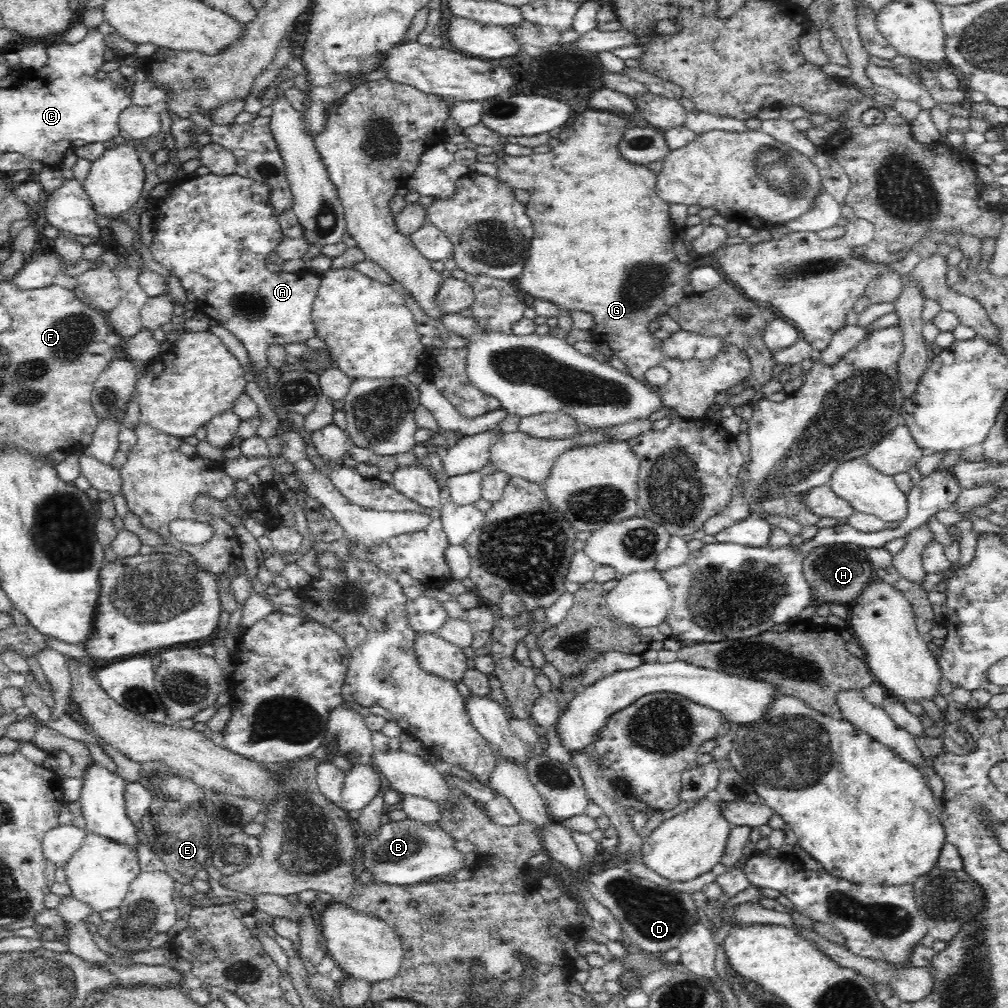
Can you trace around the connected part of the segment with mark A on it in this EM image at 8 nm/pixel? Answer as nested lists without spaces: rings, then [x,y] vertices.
[[[238,173],[230,176],[194,174],[171,184],[167,194],[152,201],[152,216],[156,220],[150,247],[153,257],[177,276],[187,292],[196,296],[199,312],[204,312],[238,338],[254,372],[249,377],[258,388],[262,388],[258,376],[266,374],[270,348],[286,349],[292,344],[305,344],[316,336],[311,312],[321,281],[321,275],[315,272],[297,275],[295,272],[271,272],[266,267],[266,255],[275,250],[283,237],[279,214],[269,204],[271,190],[268,184]]]

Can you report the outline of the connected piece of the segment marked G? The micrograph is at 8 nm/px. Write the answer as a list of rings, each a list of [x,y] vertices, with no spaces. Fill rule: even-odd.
[[[588,111],[584,114],[580,114],[576,120],[574,120],[574,128],[576,132],[572,132],[571,136],[564,141],[564,144],[560,144],[553,148],[546,154],[538,154],[538,152],[530,154],[528,156],[511,156],[501,154],[499,159],[495,161],[495,166],[498,168],[497,177],[503,183],[510,185],[512,188],[518,188],[518,190],[528,190],[530,192],[530,200],[527,205],[527,214],[534,223],[534,236],[532,238],[531,247],[529,250],[528,258],[524,263],[522,272],[518,277],[516,286],[525,295],[535,298],[535,300],[544,300],[553,304],[558,310],[568,310],[568,312],[582,312],[586,316],[592,316],[595,324],[591,329],[592,335],[595,340],[606,340],[612,353],[616,357],[620,358],[629,373],[636,377],[638,380],[646,382],[646,372],[652,370],[652,368],[664,368],[668,372],[668,382],[662,384],[662,386],[655,386],[662,393],[666,406],[675,408],[677,410],[676,415],[683,418],[698,419],[704,414],[704,411],[708,411],[717,405],[717,401],[720,400],[720,394],[724,391],[732,388],[734,385],[745,382],[746,378],[750,376],[750,358],[748,354],[736,346],[736,344],[728,344],[717,356],[707,358],[704,360],[696,359],[696,357],[688,357],[682,359],[682,357],[669,356],[665,352],[665,342],[660,338],[654,336],[654,332],[650,332],[650,322],[659,315],[667,313],[669,308],[680,304],[686,295],[683,288],[688,284],[692,272],[688,260],[678,258],[678,254],[674,252],[674,244],[676,244],[676,235],[680,232],[679,228],[674,221],[670,219],[669,207],[670,204],[665,202],[663,198],[658,195],[656,191],[656,184],[658,175],[654,171],[651,171],[646,165],[638,166],[636,164],[628,164],[626,160],[618,154],[618,138],[622,136],[622,132],[626,130],[628,118],[619,118],[617,115],[612,115],[605,111]]]

